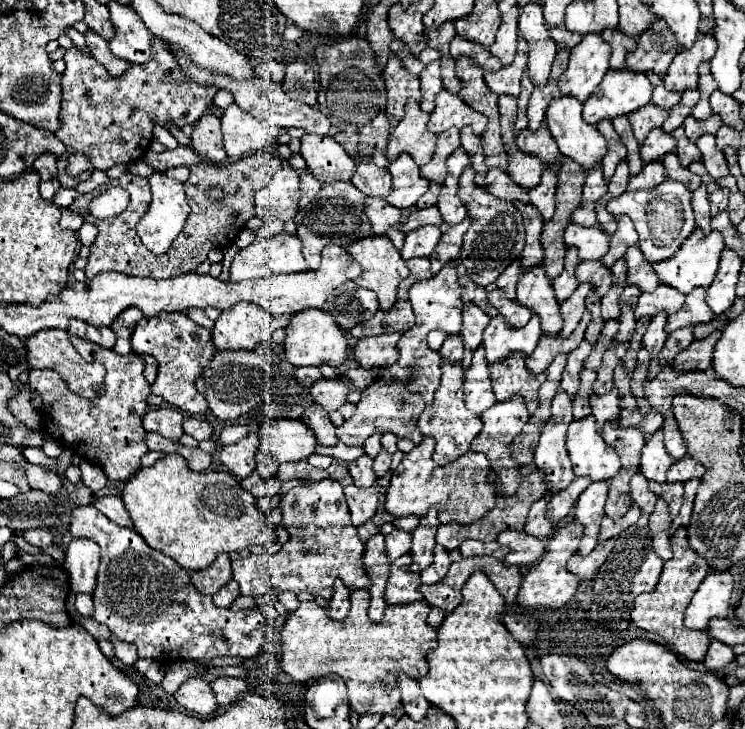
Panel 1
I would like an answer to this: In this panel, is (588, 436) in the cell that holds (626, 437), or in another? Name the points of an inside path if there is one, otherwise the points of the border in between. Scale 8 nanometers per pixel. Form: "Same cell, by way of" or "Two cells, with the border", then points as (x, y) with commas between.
Two cells, with the border (601, 431), (601, 435), (604, 437), (605, 443), (608, 443), (609, 447), (613, 447), (613, 451), (616, 451), (617, 455), (620, 455), (621, 467)

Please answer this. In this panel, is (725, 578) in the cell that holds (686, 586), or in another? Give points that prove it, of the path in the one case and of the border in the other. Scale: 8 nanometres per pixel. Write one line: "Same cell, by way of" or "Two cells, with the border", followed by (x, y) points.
Two cells, with the border (707, 631), (697, 631), (688, 628), (684, 624), (684, 614), (698, 586), (700, 586), (702, 580), (706, 578), (711, 569)

